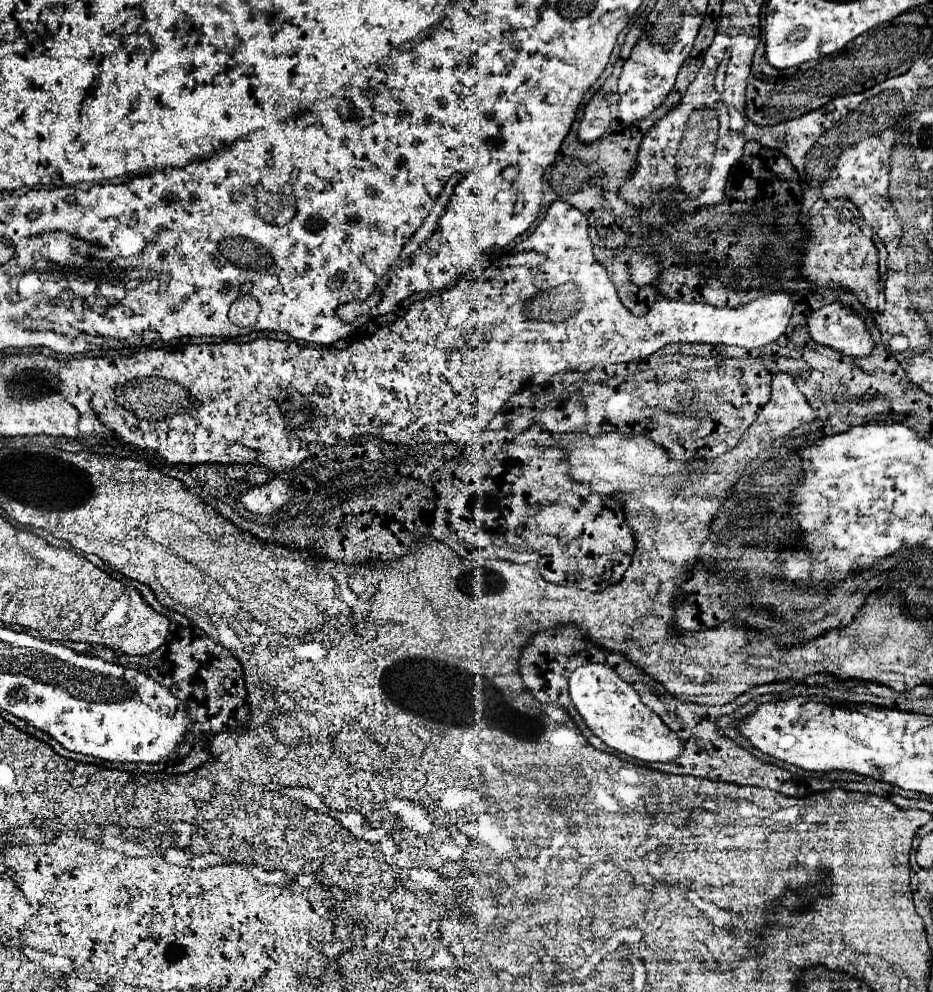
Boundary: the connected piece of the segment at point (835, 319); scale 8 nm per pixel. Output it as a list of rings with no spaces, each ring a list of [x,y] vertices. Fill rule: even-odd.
[[[830,304],[812,312],[808,316],[808,330],[818,344],[844,352],[846,356],[868,356],[874,346],[862,318],[840,304]]]

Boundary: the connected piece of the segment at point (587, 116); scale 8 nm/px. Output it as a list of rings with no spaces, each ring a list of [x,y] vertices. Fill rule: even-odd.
[[[594,94],[592,100],[584,108],[584,116],[580,120],[578,138],[582,142],[594,142],[600,140],[600,136],[610,126],[610,110],[606,100],[600,94]]]

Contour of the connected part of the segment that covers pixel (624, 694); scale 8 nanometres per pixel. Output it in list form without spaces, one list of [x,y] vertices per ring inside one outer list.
[[[588,664],[572,672],[570,698],[584,724],[610,748],[646,762],[668,762],[682,754],[682,744],[676,734],[640,702],[640,696],[632,690],[632,686],[610,670],[610,666]]]

